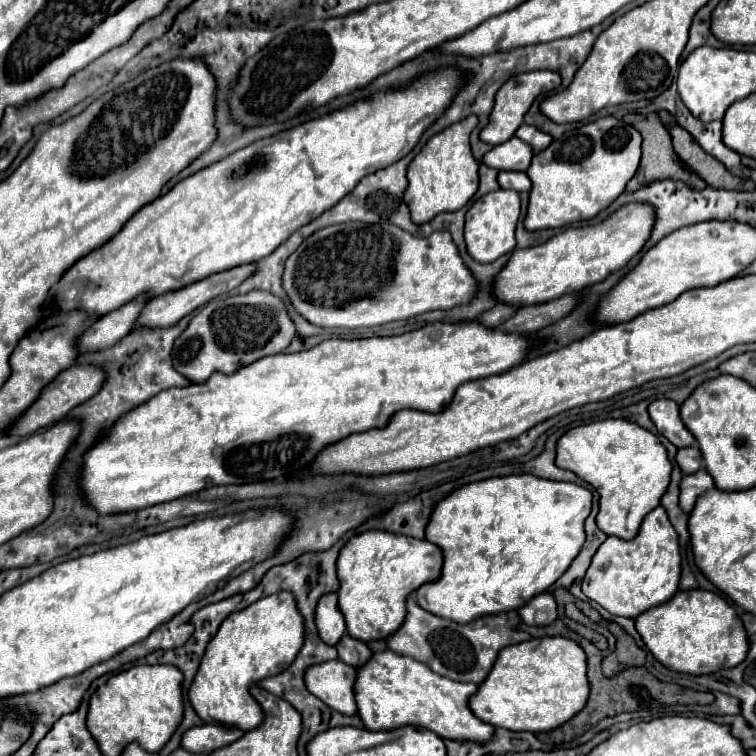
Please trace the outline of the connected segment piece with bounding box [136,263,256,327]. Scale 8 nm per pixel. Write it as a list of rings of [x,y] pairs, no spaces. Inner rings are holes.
[[[248,263],[248,265],[238,265],[238,267],[232,267],[232,269],[226,269],[226,271],[220,271],[220,273],[214,273],[206,279],[200,279],[196,283],[190,283],[182,289],[176,289],[176,291],[168,291],[168,293],[162,293],[158,297],[154,297],[142,311],[140,319],[136,325],[140,327],[166,327],[166,325],[174,325],[178,323],[182,317],[186,317],[188,313],[192,313],[194,309],[206,305],[208,301],[212,301],[214,297],[222,295],[222,293],[228,293],[232,289],[236,289],[240,283],[244,283],[252,273],[256,273],[256,263]]]

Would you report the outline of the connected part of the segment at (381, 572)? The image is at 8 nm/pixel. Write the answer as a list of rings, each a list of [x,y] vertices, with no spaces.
[[[366,531],[352,537],[338,557],[338,607],[346,619],[346,633],[358,641],[386,639],[406,619],[406,601],[416,587],[438,581],[442,575],[442,551],[430,541],[386,531]]]

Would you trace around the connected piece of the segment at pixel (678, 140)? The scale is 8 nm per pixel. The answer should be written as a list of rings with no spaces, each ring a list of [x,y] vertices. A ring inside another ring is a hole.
[[[668,123],[668,131],[672,135],[674,151],[678,153],[678,157],[688,167],[692,167],[700,177],[704,177],[704,181],[710,187],[720,187],[720,189],[740,189],[742,187],[742,179],[732,175],[716,157],[700,149],[698,141],[686,129],[682,129],[678,123]]]

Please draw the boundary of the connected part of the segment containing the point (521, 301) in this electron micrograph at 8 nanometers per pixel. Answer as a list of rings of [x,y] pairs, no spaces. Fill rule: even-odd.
[[[628,203],[602,223],[570,227],[542,245],[516,249],[496,277],[496,299],[510,305],[536,305],[602,283],[610,273],[626,267],[652,235],[656,211],[650,203]]]

